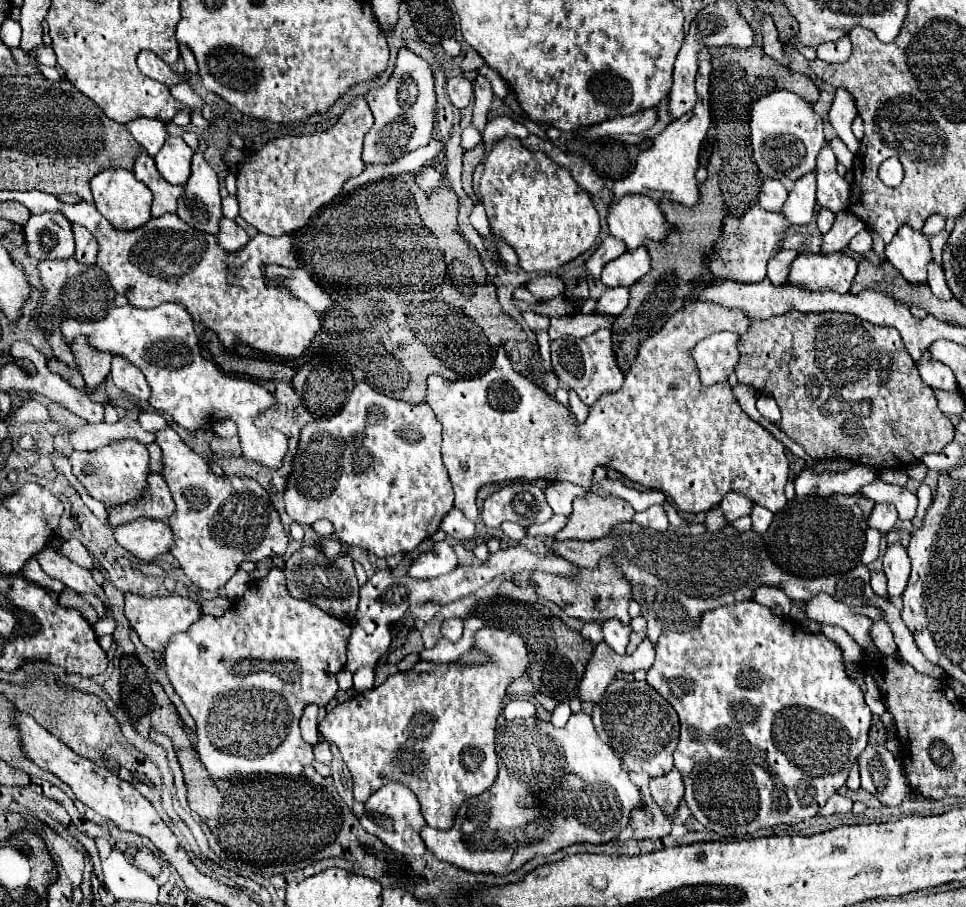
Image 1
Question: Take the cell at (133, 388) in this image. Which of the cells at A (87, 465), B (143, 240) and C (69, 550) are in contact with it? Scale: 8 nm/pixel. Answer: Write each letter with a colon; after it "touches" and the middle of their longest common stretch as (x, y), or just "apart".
A: apart
B: apart
C: apart

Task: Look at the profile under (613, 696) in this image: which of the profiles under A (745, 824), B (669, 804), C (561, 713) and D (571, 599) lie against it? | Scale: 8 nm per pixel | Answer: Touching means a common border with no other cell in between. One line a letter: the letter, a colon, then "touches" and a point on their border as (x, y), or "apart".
A: touches (674, 711)
B: touches (662, 775)
C: apart
D: apart

